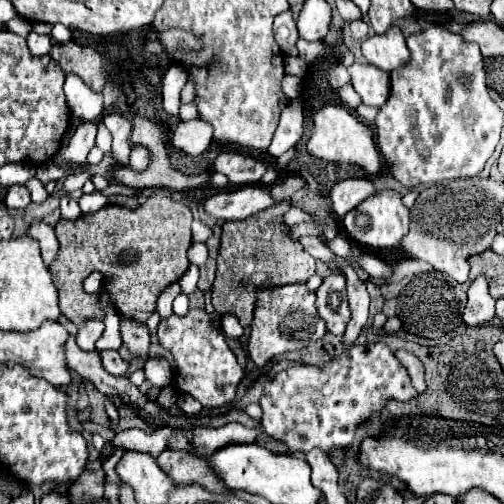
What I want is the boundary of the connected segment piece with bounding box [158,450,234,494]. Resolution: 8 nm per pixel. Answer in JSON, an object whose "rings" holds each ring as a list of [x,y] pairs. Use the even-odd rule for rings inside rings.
{"rings":[[[164,450],[158,456],[158,464],[166,474],[170,474],[178,484],[186,482],[196,482],[202,484],[210,492],[218,494],[234,494],[234,490],[228,490],[222,480],[216,478],[216,474],[206,466],[206,462],[198,462],[192,454],[186,452],[174,452],[174,450]]]}

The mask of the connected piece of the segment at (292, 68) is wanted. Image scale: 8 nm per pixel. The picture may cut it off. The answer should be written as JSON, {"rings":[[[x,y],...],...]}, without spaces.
{"rings":[[[284,58],[284,64],[286,64],[286,74],[304,76],[308,70],[308,64],[302,58]]]}

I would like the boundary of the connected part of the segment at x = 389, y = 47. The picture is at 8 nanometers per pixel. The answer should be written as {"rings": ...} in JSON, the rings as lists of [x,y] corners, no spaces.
{"rings":[[[392,26],[382,36],[372,36],[368,40],[364,40],[362,54],[370,64],[374,64],[386,72],[392,72],[410,60],[410,50],[406,46],[406,38],[398,26]]]}

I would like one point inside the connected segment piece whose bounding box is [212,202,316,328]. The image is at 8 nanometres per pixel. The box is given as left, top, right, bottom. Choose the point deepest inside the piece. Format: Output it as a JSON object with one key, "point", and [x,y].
{"point":[256,252]}

